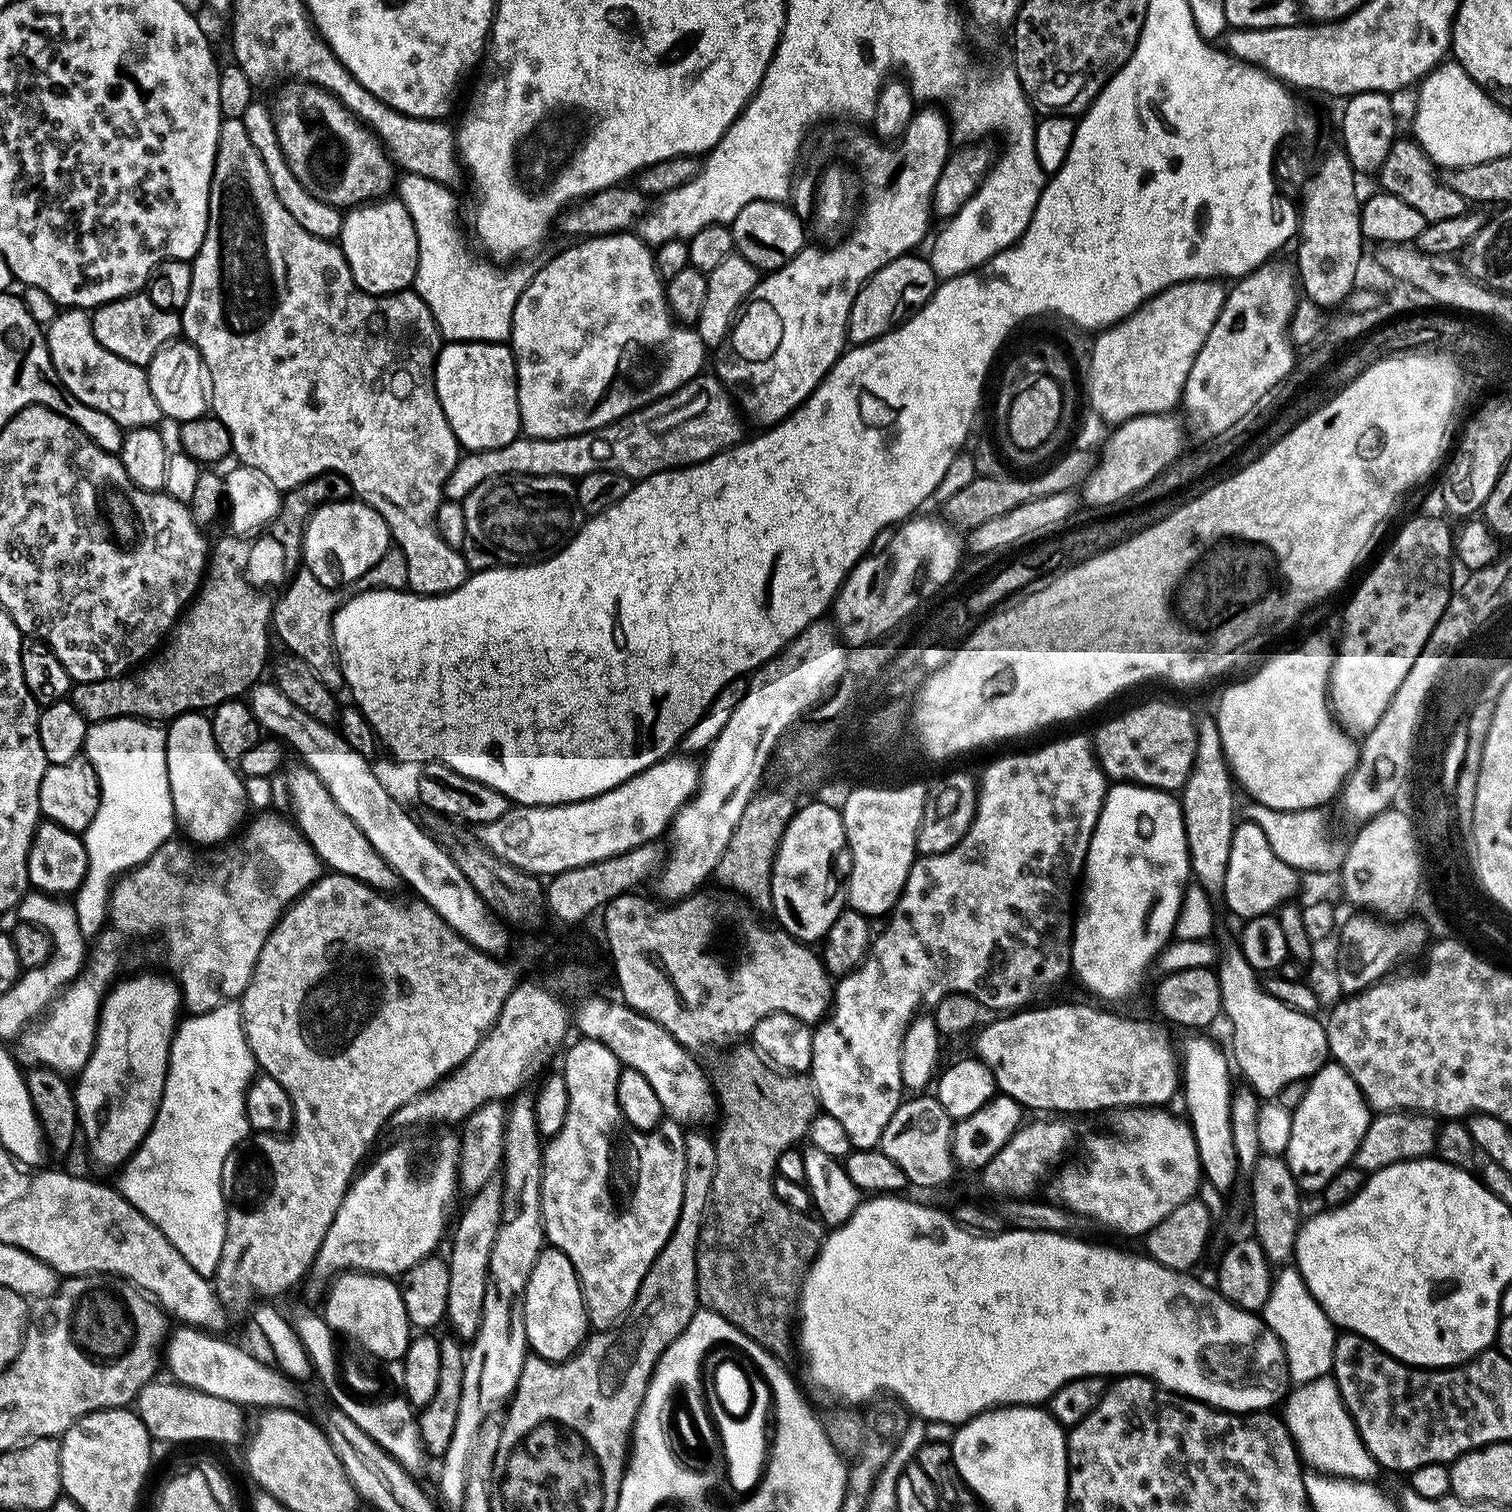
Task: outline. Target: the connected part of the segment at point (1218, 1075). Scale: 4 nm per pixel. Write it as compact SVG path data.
M1192 1034L1182 1048L1182 1096L1184 1092L1184 1104L1188 1107L1186 1119L1192 1126L1192 1133L1198 1146L1200 1155L1200 1170L1203 1179L1209 1184L1216 1186L1217 1190L1223 1194L1230 1193L1232 1187L1236 1184L1238 1177L1238 1165L1236 1155L1234 1154L1234 1138L1228 1133L1228 1119L1230 1118L1230 1102L1232 1101L1232 1090L1234 1081L1228 1077L1228 1068L1230 1072L1230 1060L1224 1052L1212 1040L1207 1040L1207 1035Z

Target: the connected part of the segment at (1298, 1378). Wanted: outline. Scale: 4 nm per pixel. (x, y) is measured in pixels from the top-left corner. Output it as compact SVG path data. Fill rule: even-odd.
M1294 1266L1281 1267L1275 1273L1272 1289L1262 1309L1262 1319L1268 1323L1269 1328L1276 1331L1286 1354L1288 1377L1295 1384L1283 1401L1282 1419L1288 1427L1288 1433L1292 1435L1292 1441L1296 1443L1296 1451L1300 1453L1301 1461L1309 1469L1321 1474L1339 1476L1342 1480L1371 1481L1372 1475L1378 1472L1378 1465L1362 1442L1352 1416L1346 1410L1335 1379L1329 1375L1337 1333L1334 1331L1332 1320L1324 1313L1322 1306L1318 1306L1314 1294L1310 1294L1302 1274ZM1283 1328L1288 1332L1294 1331L1295 1328L1312 1328L1317 1342L1325 1344L1324 1356L1318 1357L1316 1364L1310 1365L1309 1368L1300 1364L1300 1352L1292 1348L1292 1336L1283 1332Z

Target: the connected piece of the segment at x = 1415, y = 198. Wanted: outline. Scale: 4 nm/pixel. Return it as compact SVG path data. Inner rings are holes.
M1398 138L1390 146L1390 154L1386 154L1386 162L1382 162L1378 173L1379 187L1394 194L1394 198L1402 198L1406 206L1414 206L1414 210L1422 214L1425 222L1442 222L1446 218L1458 218L1466 210L1462 194L1454 194L1454 190L1450 190L1450 186L1444 184L1437 165L1433 164L1424 149L1411 139L1408 140Z

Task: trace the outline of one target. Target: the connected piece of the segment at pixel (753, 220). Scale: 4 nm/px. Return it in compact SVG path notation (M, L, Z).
M769 200L750 202L750 206L742 206L742 210L738 210L730 227L735 251L742 258L746 258L746 262L750 262L765 273L775 272L776 269L786 266L786 262L790 262L806 247L805 221L800 220L793 209L784 202Z

